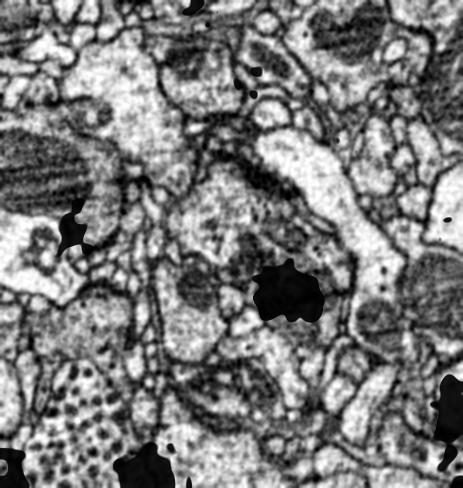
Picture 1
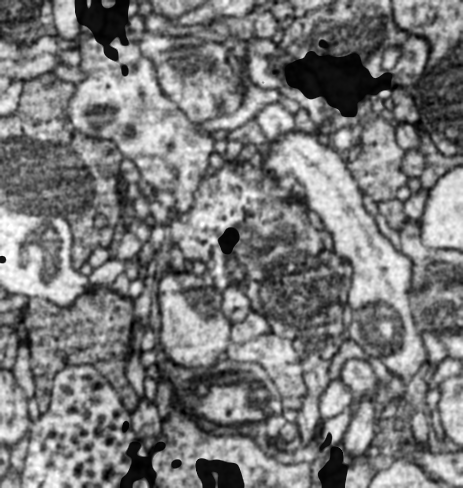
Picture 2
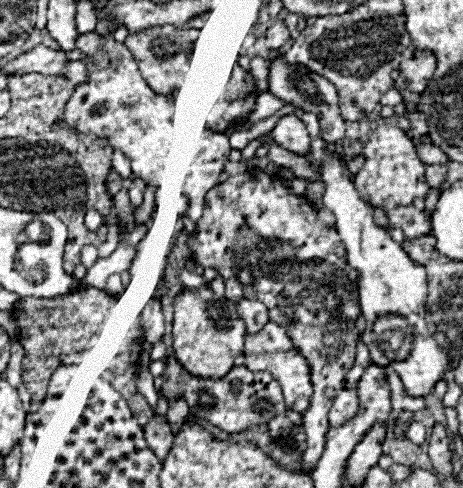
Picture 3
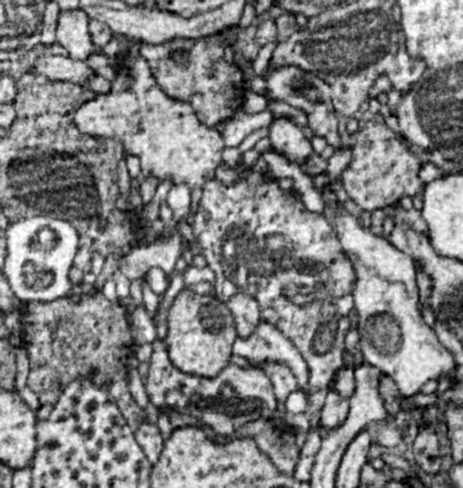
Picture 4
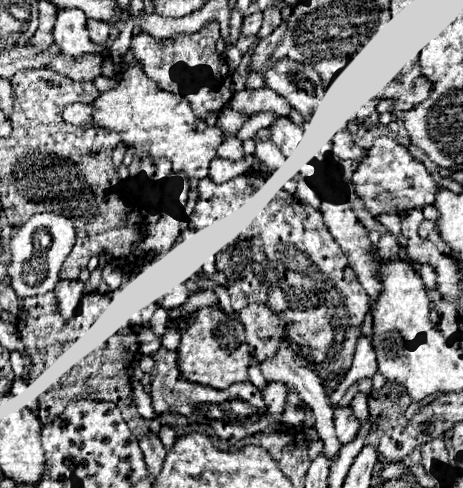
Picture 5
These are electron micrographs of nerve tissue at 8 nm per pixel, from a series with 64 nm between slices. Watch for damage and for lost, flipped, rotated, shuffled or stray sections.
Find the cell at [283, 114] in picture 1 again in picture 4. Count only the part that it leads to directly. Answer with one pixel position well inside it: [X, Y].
[285, 136]

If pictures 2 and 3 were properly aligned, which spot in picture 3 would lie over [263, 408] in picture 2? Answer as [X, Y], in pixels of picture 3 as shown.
[269, 411]

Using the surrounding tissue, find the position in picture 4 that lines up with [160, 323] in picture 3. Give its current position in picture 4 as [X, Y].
[150, 318]

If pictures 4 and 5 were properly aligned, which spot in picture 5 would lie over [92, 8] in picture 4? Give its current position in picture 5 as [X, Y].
[86, 2]

